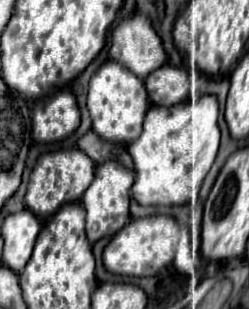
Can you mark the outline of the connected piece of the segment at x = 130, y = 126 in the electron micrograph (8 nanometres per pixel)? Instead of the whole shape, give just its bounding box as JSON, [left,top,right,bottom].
[88,60,150,144]

